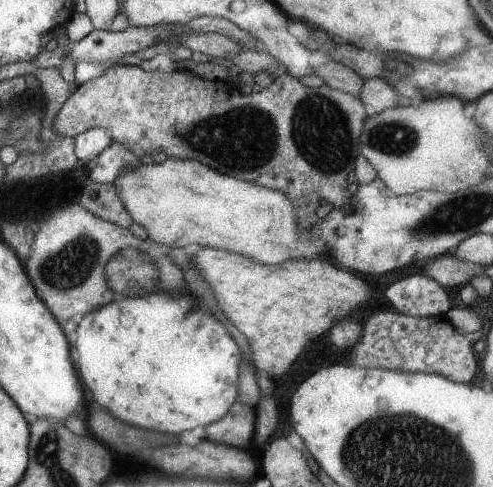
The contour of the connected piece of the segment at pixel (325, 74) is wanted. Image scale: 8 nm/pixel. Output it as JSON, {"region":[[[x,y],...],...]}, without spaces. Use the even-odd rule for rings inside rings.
{"region":[[[340,62],[317,65],[313,73],[318,75],[331,88],[359,96],[364,79],[350,67]]]}

